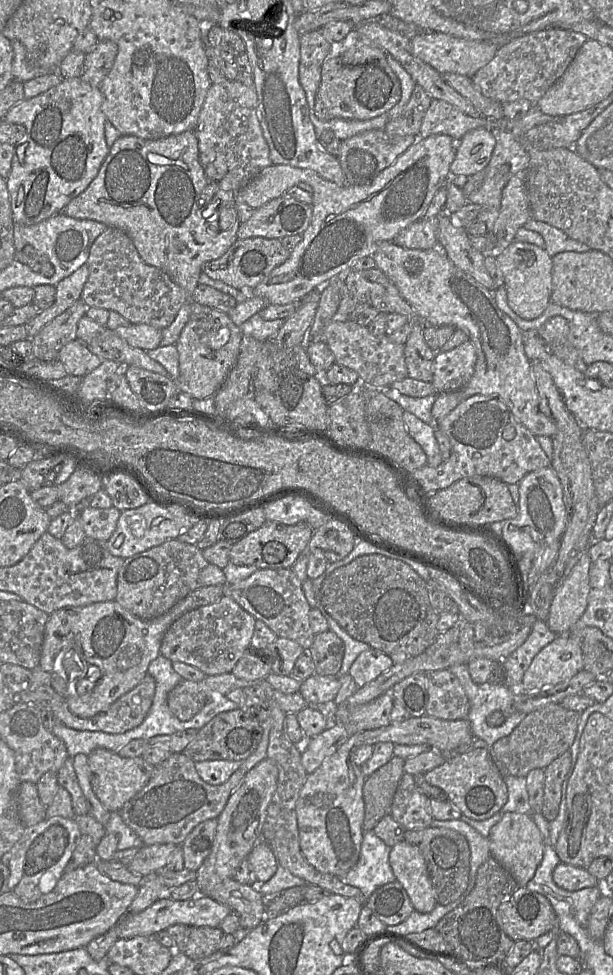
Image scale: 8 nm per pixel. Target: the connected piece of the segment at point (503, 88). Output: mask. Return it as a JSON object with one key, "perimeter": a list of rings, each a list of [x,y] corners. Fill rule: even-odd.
{"perimeter":[[[547,28],[524,34],[500,46],[493,59],[471,78],[483,95],[501,104],[527,99],[533,108],[546,91],[564,74],[581,46],[588,40],[575,31]]]}

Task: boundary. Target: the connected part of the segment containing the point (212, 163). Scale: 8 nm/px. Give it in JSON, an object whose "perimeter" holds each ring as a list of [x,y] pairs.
{"perimeter":[[[226,80],[225,82],[222,82],[222,83],[212,84],[207,92],[204,103],[199,112],[197,124],[195,127],[195,134],[198,140],[199,161],[202,168],[204,169],[204,173],[208,178],[208,180],[216,183],[219,186],[219,188],[222,190],[237,192],[241,188],[246,186],[249,182],[251,182],[264,168],[272,165],[270,155],[269,155],[269,147],[263,137],[260,122],[258,119],[257,93],[253,86],[243,85],[242,83],[235,80],[234,81]]]}

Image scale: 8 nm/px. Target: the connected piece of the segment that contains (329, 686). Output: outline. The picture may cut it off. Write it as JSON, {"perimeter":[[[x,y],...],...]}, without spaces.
{"perimeter":[[[313,674],[302,681],[299,693],[310,706],[322,708],[334,703],[339,688],[338,676],[319,676]]]}

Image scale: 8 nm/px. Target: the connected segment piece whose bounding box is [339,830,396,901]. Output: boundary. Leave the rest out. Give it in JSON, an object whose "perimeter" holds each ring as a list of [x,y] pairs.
{"perimeter":[[[373,830],[365,831],[356,865],[339,878],[360,889],[363,901],[368,899],[376,889],[396,881],[389,863],[390,850]]]}

